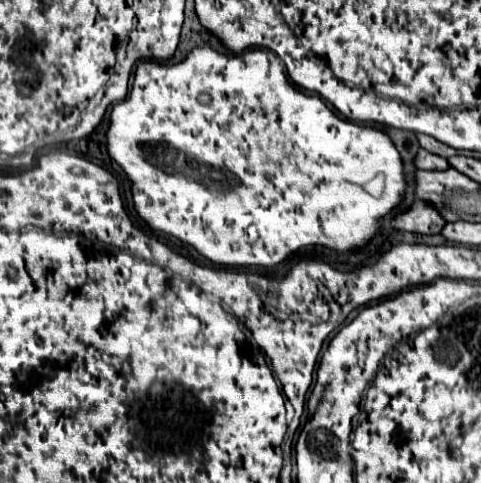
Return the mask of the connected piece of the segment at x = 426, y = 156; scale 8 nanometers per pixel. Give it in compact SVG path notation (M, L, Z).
M419 149L417 157L415 157L415 165L417 165L417 169L437 169L437 171L451 167L445 157L439 157L439 155L429 153L425 149Z

